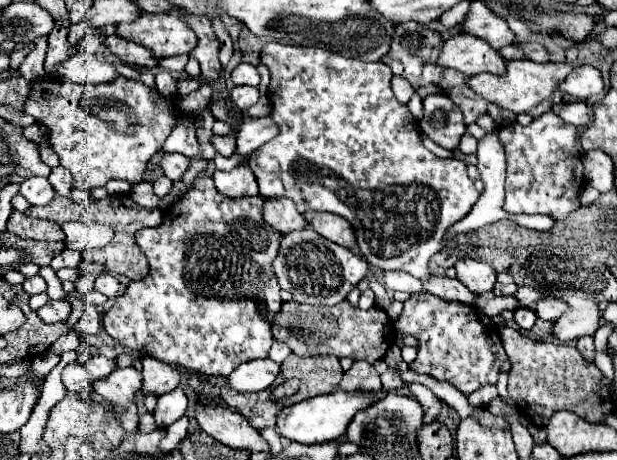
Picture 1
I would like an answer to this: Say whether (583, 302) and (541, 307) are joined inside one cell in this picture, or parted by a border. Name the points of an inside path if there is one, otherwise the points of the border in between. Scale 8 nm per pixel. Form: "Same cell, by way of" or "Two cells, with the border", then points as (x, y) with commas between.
Two cells, with the border (554, 322), (558, 321), (567, 311), (570, 311), (570, 305), (566, 301), (560, 300), (560, 298)

